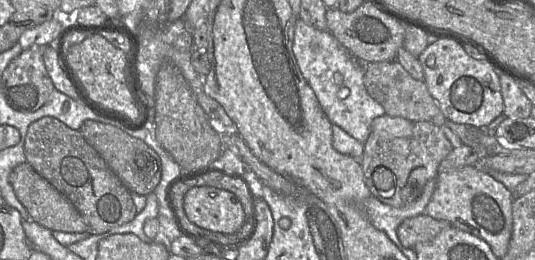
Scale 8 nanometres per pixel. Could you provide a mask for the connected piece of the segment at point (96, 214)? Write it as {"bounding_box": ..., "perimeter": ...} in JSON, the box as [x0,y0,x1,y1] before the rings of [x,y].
{"bounding_box":[24,117,137,234],"perimeter":[[[42,117],[29,125],[25,138],[24,153],[27,162],[33,169],[74,205],[85,222],[86,231],[89,234],[102,234],[114,227],[132,221],[137,215],[132,193],[108,167],[98,152],[86,142],[79,130],[69,128],[55,117]]]}

